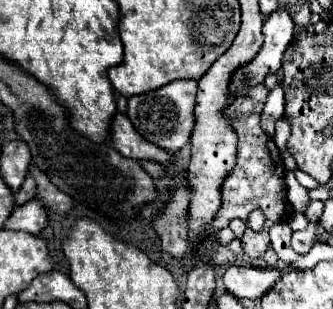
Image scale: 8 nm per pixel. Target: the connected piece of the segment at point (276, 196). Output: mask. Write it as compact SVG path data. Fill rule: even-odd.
M258 85L256 89L248 89L244 93L244 97L234 99L230 108L224 111L228 123L233 125L233 129L238 133L238 153L236 153L238 161L236 161L232 173L224 179L224 185L220 189L222 205L218 209L216 217L212 219L212 223L208 223L208 231L206 231L206 235L212 237L216 231L226 227L230 223L230 219L234 219L234 217L240 217L242 221L248 223L248 215L254 209L260 209L266 217L264 229L252 231L250 227L246 227L246 233L244 233L244 239L242 239L242 249L250 259L262 257L266 253L266 249L270 247L268 229L272 225L280 223L280 221L288 221L290 213L292 213L292 205L288 201L286 183L284 183L284 173L286 173L284 161L280 157L280 151L278 151L276 143L260 127L260 113L262 113L266 97L268 97L266 87ZM236 113L238 113L238 116Z

